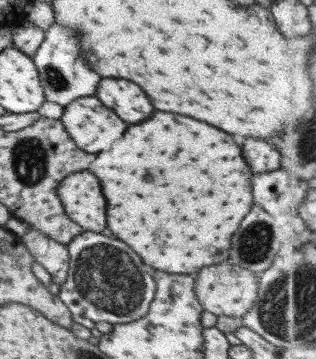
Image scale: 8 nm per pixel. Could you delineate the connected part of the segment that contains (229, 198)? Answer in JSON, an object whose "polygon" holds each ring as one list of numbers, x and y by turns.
{"polygon":[[154,112,148,120,128,126,128,144,120,148,122,152,116,156,128,160,118,162,118,168,112,170,126,176,126,180,108,182,108,168,88,168,96,178,100,178,102,192,108,202,108,228,147,265,168,274,190,274,226,260,230,252,230,238,252,206,252,172,232,136,208,126,206,122,198,122,196,118]]}

